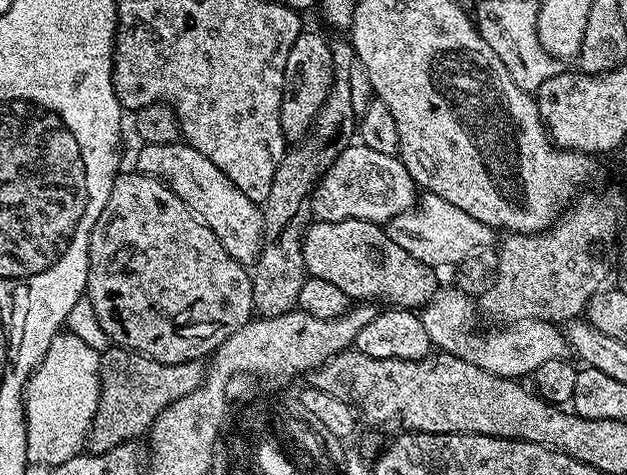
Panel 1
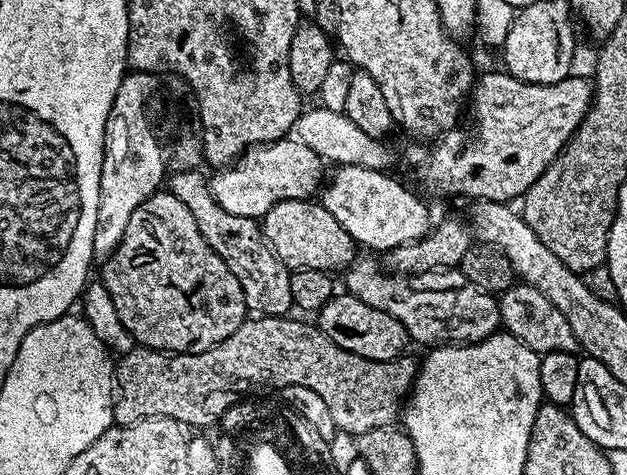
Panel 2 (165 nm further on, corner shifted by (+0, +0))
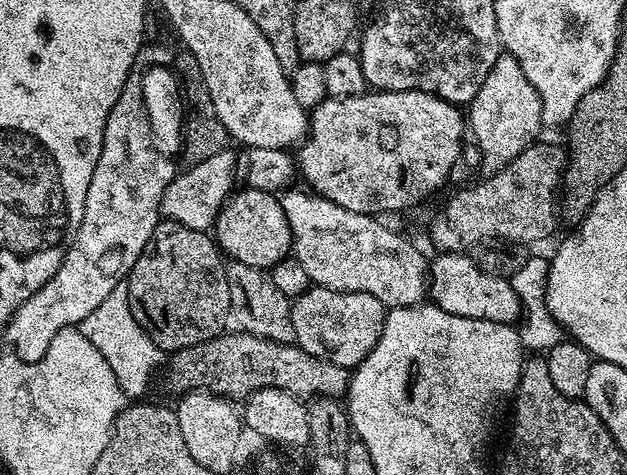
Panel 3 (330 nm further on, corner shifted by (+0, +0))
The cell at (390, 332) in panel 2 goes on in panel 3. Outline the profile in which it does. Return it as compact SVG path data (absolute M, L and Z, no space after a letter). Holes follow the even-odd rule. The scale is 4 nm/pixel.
M319 286L309 287L307 292L291 301L296 345L314 358L334 362L334 366L354 370L374 350L378 338L382 338L382 326L386 309L374 294L339 292Z

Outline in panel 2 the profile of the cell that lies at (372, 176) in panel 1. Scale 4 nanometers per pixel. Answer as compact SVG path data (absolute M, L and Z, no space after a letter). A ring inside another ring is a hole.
M295 138L276 140L273 144L257 144L255 148L246 149L232 164L219 169L215 173L216 177L211 177L212 197L218 202L218 206L222 206L222 210L227 210L230 214L242 214L242 218L259 221L278 202L315 197L326 180L324 168L326 168L325 161L321 160L318 154L314 154L310 146Z

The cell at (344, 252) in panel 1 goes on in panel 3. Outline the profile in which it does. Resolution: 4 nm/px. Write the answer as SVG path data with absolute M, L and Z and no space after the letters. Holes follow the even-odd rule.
M247 186L241 189L241 192L240 189L233 191L216 216L216 247L229 261L271 270L279 260L289 259L292 250L292 231L286 222L286 214L273 193Z

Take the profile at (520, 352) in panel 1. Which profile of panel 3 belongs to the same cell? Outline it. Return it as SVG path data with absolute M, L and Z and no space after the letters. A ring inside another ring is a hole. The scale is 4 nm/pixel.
M285 191L279 197L279 202L292 231L291 255L298 262L302 262L302 270L306 270L313 285L339 292L374 294L374 298L378 298L378 302L382 302L388 310L411 308L413 304L421 303L429 295L430 284L426 279L430 272L429 261L424 261L423 254L406 237L399 236L394 229L387 228L384 224L379 224L381 221L377 217L346 210L322 196L309 194L307 191L296 191Z

